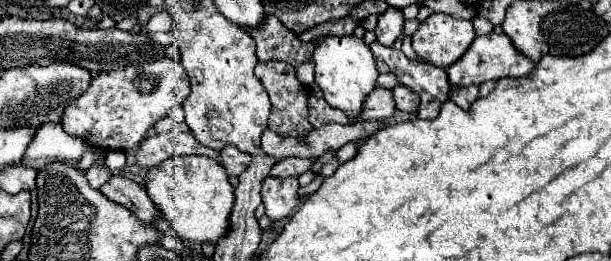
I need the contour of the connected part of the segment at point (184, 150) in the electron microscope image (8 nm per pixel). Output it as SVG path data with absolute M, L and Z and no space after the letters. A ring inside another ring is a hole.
M172 129L162 135L146 137L136 149L136 165L142 169L152 169L160 165L168 157L176 155L204 155L204 157L217 158L218 152L200 145L190 131Z

